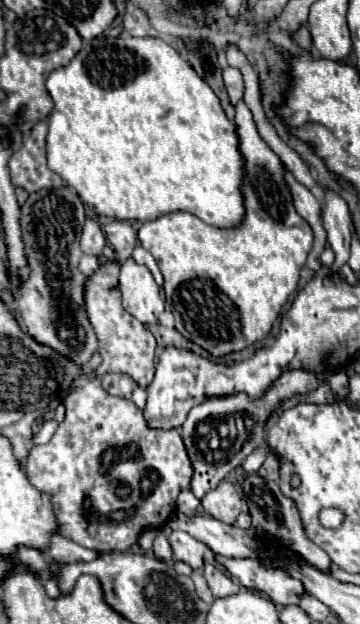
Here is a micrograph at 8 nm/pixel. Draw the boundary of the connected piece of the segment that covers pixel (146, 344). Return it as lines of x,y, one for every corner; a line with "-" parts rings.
113,261
105,267
101,267
95,275
89,277
87,291
85,291
85,305
89,321
97,333
99,339
99,353
103,357
103,363
97,367
97,375
105,373
127,373
131,375
141,387
147,387
153,379
153,357
155,357
155,337
139,323
135,317
131,317
121,307
121,295
119,295
119,265

